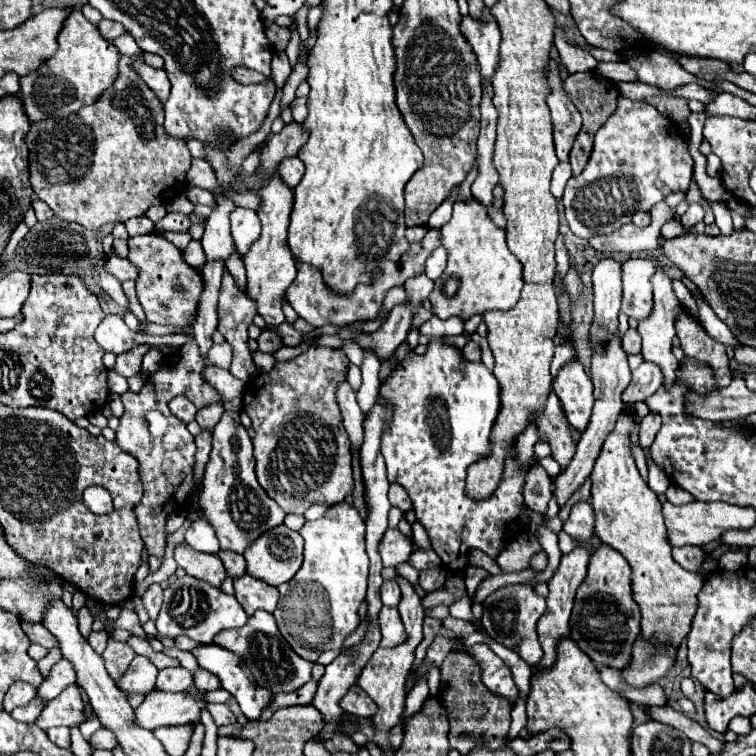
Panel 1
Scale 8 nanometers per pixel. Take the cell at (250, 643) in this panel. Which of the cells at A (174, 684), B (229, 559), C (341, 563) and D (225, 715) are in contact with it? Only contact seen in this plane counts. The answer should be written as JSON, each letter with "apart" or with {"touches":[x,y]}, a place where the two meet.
{"A":"apart","B":"apart","C":{"touches":[286,640]},"D":"apart"}

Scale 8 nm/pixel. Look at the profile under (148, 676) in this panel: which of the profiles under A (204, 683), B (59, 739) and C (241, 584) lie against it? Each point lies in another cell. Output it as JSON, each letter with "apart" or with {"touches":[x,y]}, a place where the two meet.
{"A":"apart","B":"apart","C":"apart"}

